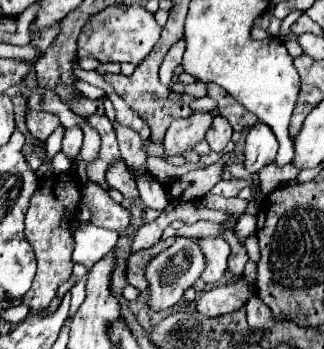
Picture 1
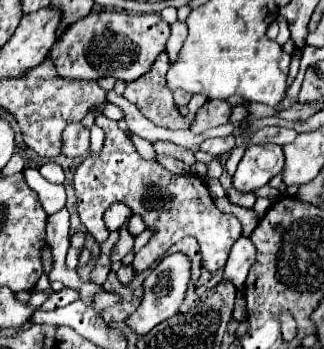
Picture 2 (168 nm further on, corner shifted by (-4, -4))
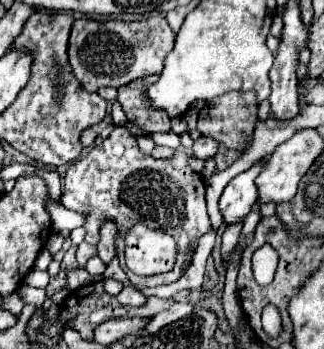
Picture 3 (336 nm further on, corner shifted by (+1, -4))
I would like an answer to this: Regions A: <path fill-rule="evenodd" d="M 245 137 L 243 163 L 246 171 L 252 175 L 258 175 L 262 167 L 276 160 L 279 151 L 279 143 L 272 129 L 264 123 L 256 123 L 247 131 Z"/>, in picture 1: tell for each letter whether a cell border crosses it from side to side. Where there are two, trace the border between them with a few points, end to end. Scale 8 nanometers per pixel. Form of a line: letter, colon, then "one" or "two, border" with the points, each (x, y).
A: one

